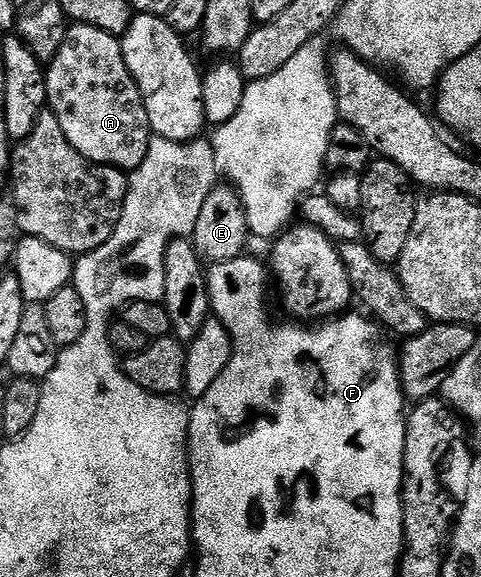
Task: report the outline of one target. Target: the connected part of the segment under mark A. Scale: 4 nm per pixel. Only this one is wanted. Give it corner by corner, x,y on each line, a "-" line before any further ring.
72,24
67,30
61,50
48,64
46,77
48,108
57,115
61,129
77,151
81,151
93,163
111,165
115,169
130,171
141,167
153,134
141,91
123,58
120,38
87,24

